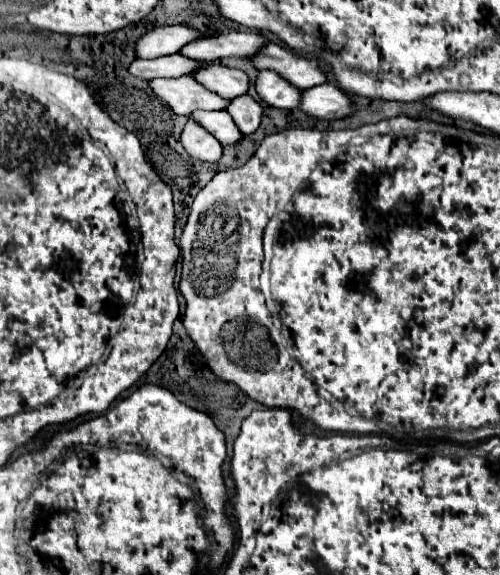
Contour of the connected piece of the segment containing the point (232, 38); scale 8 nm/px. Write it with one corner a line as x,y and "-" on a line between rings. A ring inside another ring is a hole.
230,31
216,37
198,37
180,49
180,55
194,61
216,61
222,57
240,57
250,59
256,55
262,43
268,39
260,33
240,33

